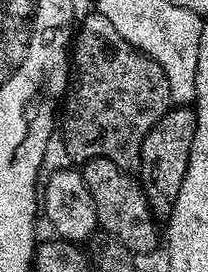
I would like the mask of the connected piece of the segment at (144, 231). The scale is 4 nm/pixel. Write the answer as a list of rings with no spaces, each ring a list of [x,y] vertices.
[[[91,158],[84,161],[80,169],[81,177],[87,182],[87,190],[91,190],[91,202],[95,202],[95,214],[100,231],[106,237],[120,242],[130,254],[137,252],[153,252],[157,248],[157,225],[152,210],[148,206],[144,190],[140,183],[133,180],[128,171],[107,158]]]

